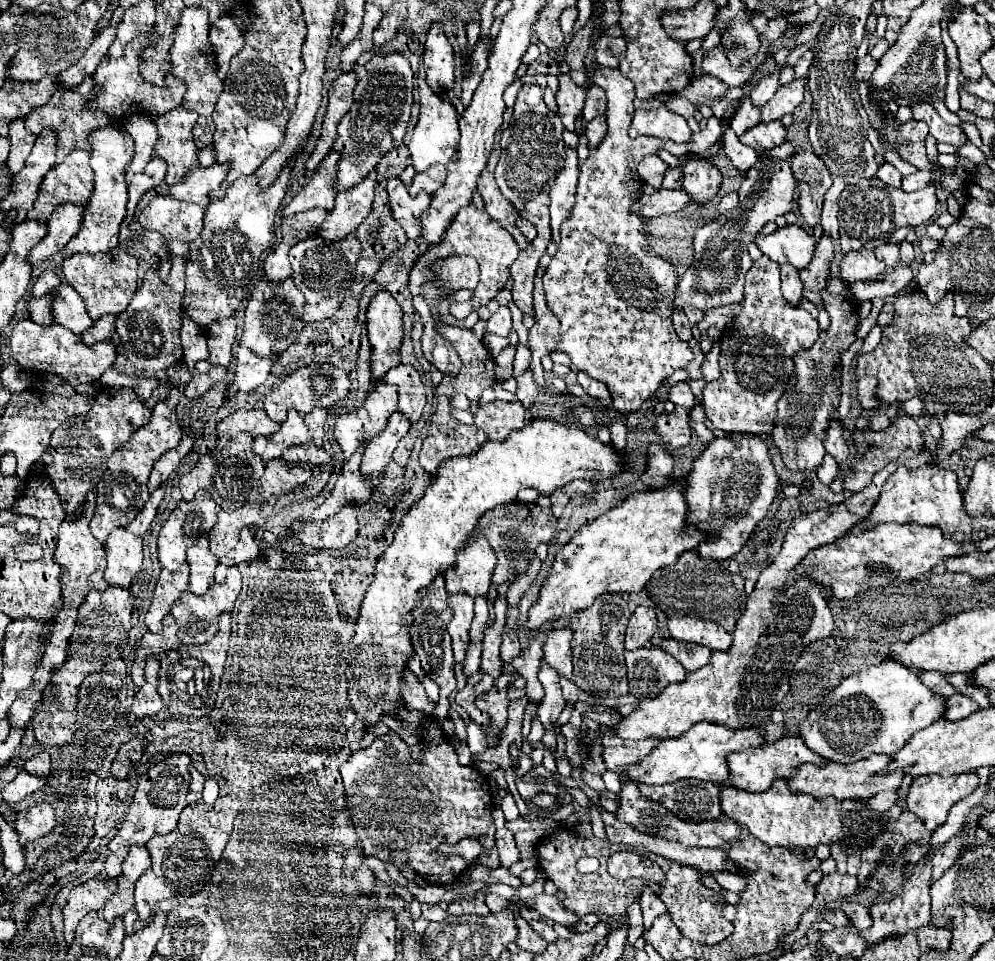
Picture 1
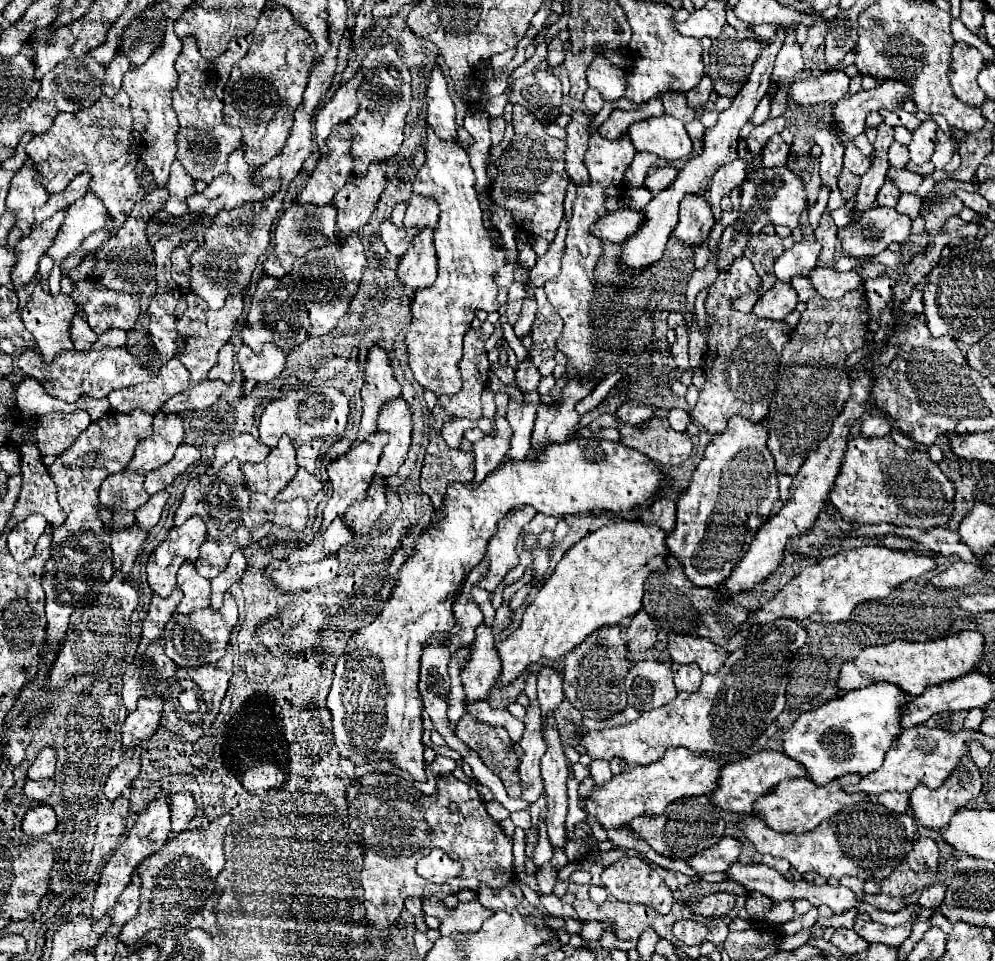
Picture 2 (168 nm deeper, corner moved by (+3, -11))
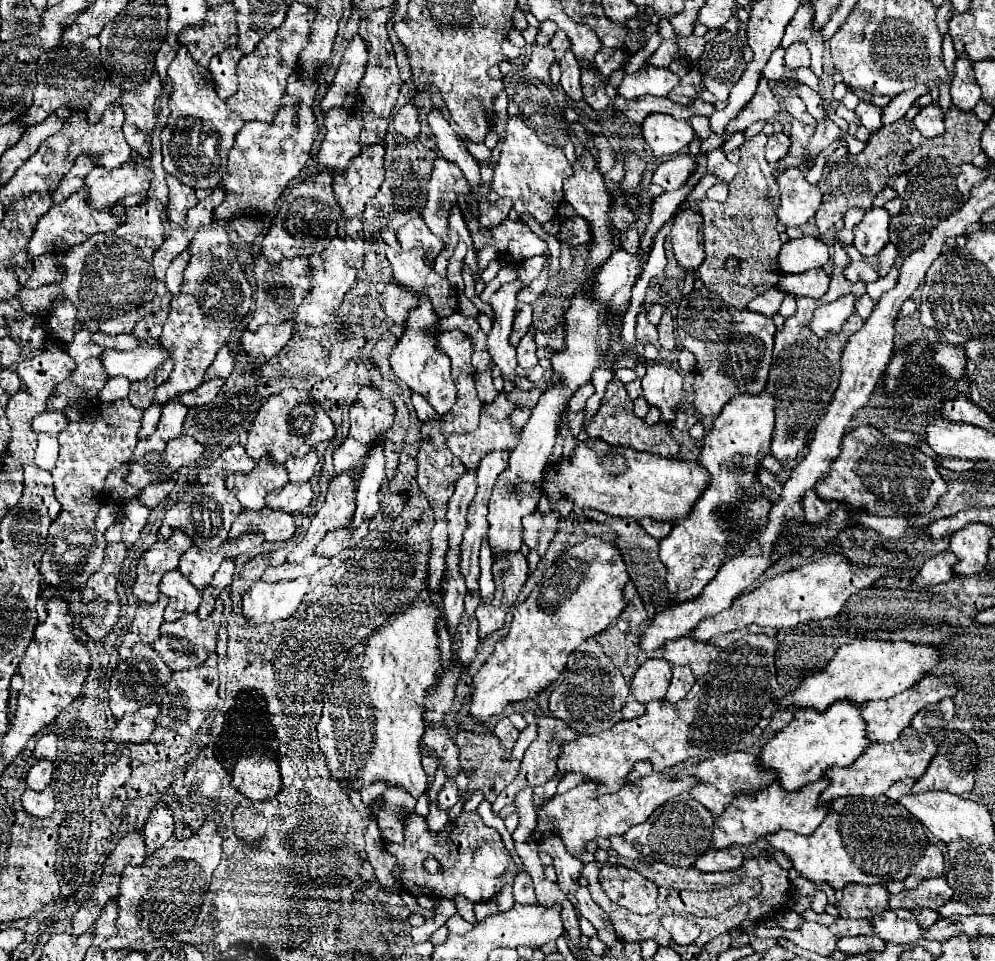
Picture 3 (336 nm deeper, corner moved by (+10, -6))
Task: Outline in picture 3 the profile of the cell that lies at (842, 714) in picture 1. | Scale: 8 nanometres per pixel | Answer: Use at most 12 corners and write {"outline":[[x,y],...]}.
{"outline":[[857,703],[795,709],[761,751],[785,791],[867,747]]}

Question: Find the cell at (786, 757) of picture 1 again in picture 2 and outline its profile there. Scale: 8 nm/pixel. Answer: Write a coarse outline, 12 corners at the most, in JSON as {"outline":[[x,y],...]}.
{"outline":[[762,750],[722,768],[712,804],[752,812],[776,784],[804,778],[784,752]]}

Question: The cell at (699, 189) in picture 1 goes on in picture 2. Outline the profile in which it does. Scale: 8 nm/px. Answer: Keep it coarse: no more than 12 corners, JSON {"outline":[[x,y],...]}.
{"outline":[[702,196],[680,202],[680,222],[672,234],[700,244],[712,226],[710,204]]}

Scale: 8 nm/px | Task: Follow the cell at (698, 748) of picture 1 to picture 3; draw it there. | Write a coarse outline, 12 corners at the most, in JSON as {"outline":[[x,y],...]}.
{"outline":[[647,761],[603,797],[581,783],[537,811],[527,841],[557,835],[571,855],[625,835],[695,777],[669,779]]}

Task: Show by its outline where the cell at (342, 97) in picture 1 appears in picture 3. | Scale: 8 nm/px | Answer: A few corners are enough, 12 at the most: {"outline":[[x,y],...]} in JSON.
{"outline":[[357,33],[321,99],[323,113],[355,101],[367,43]]}

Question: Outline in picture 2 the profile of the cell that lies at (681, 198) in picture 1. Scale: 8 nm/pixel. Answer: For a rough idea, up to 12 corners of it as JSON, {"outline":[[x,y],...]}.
{"outline":[[622,208],[590,230],[610,242],[624,242],[644,224],[644,212]]}

